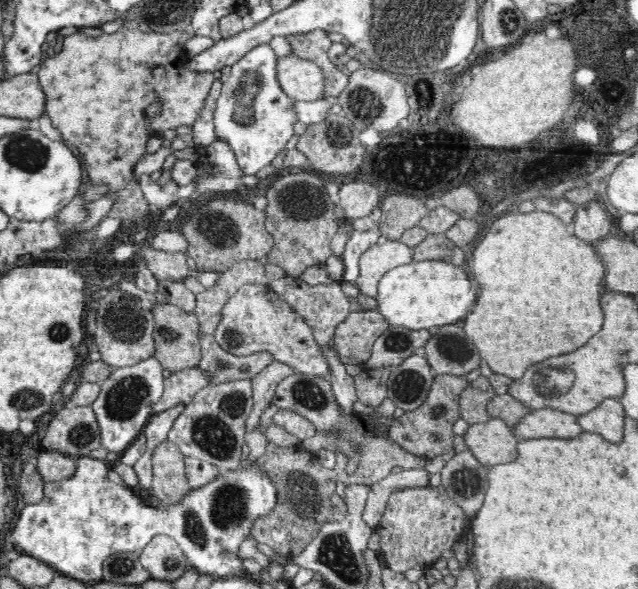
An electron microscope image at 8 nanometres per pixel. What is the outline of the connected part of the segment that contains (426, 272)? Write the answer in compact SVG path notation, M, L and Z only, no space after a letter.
M414 261L392 267L378 281L376 304L390 325L409 330L428 330L432 326L456 323L467 315L475 297L475 288L469 277L463 266L454 266L446 261Z

